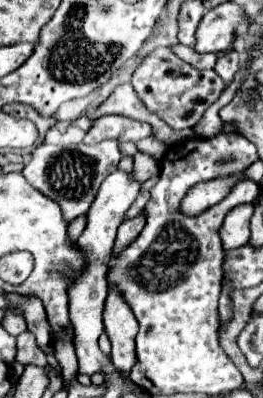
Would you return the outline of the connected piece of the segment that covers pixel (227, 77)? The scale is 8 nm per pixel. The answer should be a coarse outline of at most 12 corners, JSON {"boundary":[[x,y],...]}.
{"boundary":[[227,49],[217,59],[215,73],[231,81],[239,69],[239,53]]}

